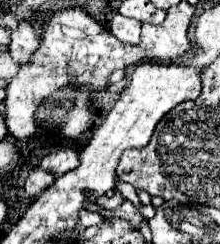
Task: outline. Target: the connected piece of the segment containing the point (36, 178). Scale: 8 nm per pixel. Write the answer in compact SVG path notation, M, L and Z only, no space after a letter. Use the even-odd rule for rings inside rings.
M34 167L32 171L30 171L30 175L28 175L28 179L26 179L26 185L24 185L24 189L26 189L26 193L30 195L30 197L36 197L36 195L40 195L46 187L50 187L50 183L54 183L54 175L50 173L50 171L44 171L44 169L40 169L40 167Z

